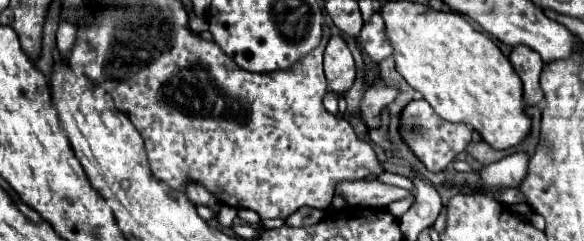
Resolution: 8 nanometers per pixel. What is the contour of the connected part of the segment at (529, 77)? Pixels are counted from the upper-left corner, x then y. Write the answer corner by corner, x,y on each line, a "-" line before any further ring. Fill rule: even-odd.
518,45
510,53
510,63
512,63
514,71
518,73
518,77
522,79
524,101
528,105
538,105
544,97
544,93
540,89
540,73
544,67
540,55
524,45

